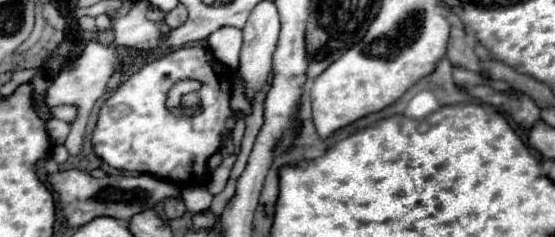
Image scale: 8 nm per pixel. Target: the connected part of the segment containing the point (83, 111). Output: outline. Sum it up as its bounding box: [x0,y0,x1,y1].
[45,41,127,155]

